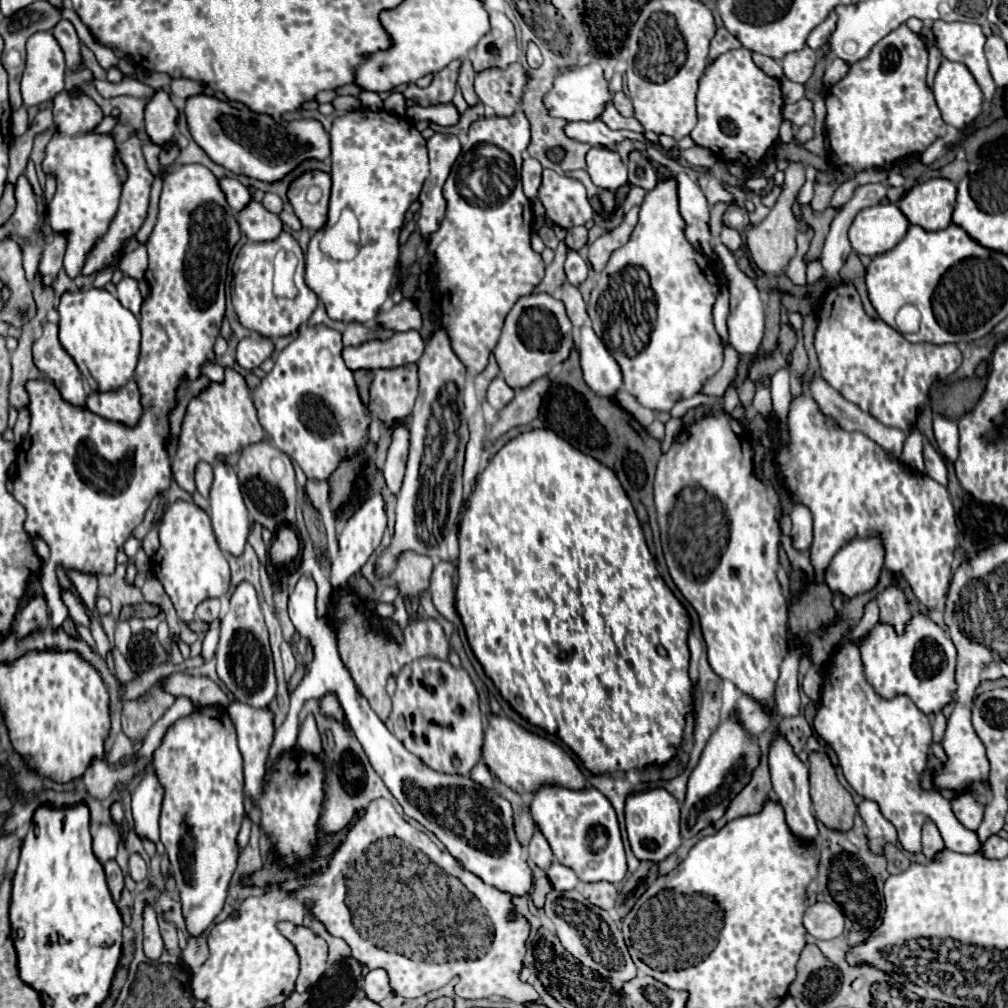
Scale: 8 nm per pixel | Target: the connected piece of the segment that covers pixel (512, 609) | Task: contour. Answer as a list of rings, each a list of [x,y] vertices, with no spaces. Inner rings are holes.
[[[534,428],[512,438],[494,454],[470,496],[470,504],[460,522],[460,556],[456,570],[456,610],[462,618],[470,648],[482,664],[484,674],[498,688],[500,696],[522,718],[550,734],[556,732],[556,736],[582,760],[592,774],[616,770],[626,772],[632,768],[644,768],[648,764],[666,764],[672,756],[676,756],[684,732],[684,716],[692,710],[692,682],[688,676],[690,652],[686,644],[690,622],[678,598],[660,578],[634,506],[610,468],[576,450],[552,430]]]

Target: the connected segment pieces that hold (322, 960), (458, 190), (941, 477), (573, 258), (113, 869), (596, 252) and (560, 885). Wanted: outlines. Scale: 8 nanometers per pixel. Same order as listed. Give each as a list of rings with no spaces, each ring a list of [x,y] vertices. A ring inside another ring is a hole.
[[[280,922],[278,930],[294,944],[300,958],[300,976],[296,980],[296,992],[304,992],[320,980],[326,970],[328,948],[326,942],[316,936],[310,928],[294,926],[290,922]]]
[[[520,110],[510,118],[492,116],[490,120],[476,120],[444,184],[448,202],[444,220],[428,240],[428,250],[434,252],[438,264],[440,292],[450,296],[442,324],[448,328],[452,348],[466,364],[470,376],[486,368],[488,356],[500,340],[504,318],[518,298],[532,294],[544,278],[544,262],[530,248],[534,214],[520,180],[522,152],[528,144],[530,126]],[[484,148],[498,148],[498,156],[484,156]]]
[[[926,440],[926,448],[924,448],[924,462],[926,462],[926,474],[936,480],[942,486],[948,486],[948,472],[946,472],[946,464],[942,460],[942,456],[930,446],[930,442]]]
[[[568,250],[568,260],[566,260],[566,276],[568,276],[568,282],[578,286],[580,282],[586,280],[588,276],[588,262],[578,254],[578,252],[570,252]]]
[[[116,860],[104,862],[104,872],[106,872],[110,894],[112,894],[114,902],[118,902],[120,900],[120,894],[122,894],[122,888],[124,888],[124,874],[122,874],[120,866],[116,864]]]
[[[632,208],[632,210],[624,216],[624,222],[622,222],[618,228],[602,234],[596,242],[592,242],[592,244],[588,246],[588,250],[586,250],[586,260],[590,262],[590,266],[594,268],[594,272],[602,272],[604,266],[606,266],[606,262],[608,262],[608,258],[610,258],[610,254],[612,254],[616,248],[620,248],[620,246],[624,246],[624,244],[628,242],[630,232],[634,230],[636,222],[638,222],[638,208]]]
[[[556,860],[546,868],[546,876],[548,876],[548,880],[552,882],[552,886],[554,886],[556,890],[560,890],[560,892],[572,890],[572,888],[576,888],[576,884],[578,884],[576,874],[574,874],[568,866],[562,866],[562,864],[556,862]]]

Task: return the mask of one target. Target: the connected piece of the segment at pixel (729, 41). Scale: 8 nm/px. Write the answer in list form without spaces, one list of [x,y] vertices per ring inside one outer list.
[[[720,26],[716,36],[712,38],[712,44],[710,44],[710,60],[718,58],[720,54],[724,54],[724,52],[728,52],[732,48],[740,48],[740,46],[742,46],[740,40],[736,36],[732,36],[724,26]]]

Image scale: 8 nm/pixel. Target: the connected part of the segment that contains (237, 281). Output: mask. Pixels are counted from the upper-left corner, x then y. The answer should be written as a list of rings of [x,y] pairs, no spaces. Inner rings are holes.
[[[282,232],[278,238],[268,240],[268,242],[246,242],[242,250],[238,252],[238,258],[232,268],[232,282],[230,282],[230,298],[234,312],[240,320],[240,324],[248,330],[258,332],[260,336],[268,338],[278,338],[278,336],[288,336],[304,324],[312,312],[316,310],[318,296],[304,284],[304,254],[298,246],[298,242],[292,238],[292,234]],[[280,250],[290,250],[298,254],[298,268],[296,268],[296,286],[298,286],[298,296],[296,298],[278,298],[272,292],[272,272],[274,272],[274,258]]]

